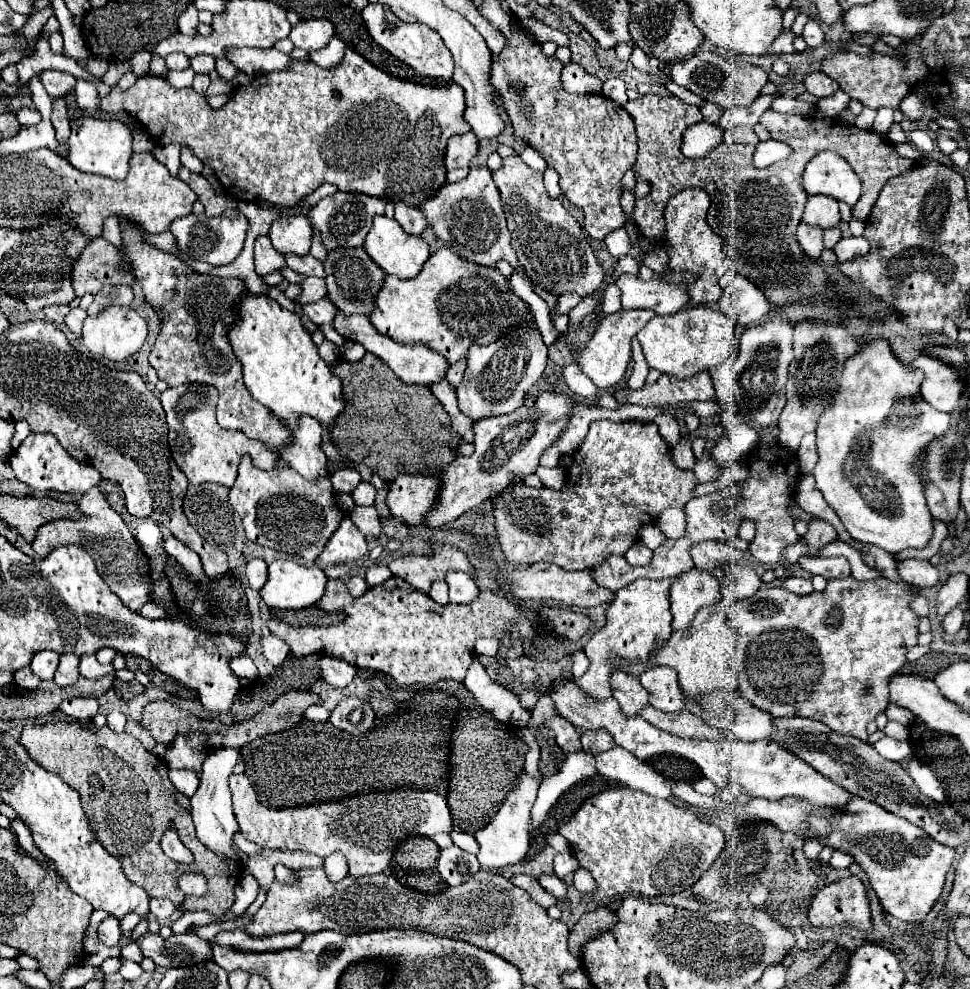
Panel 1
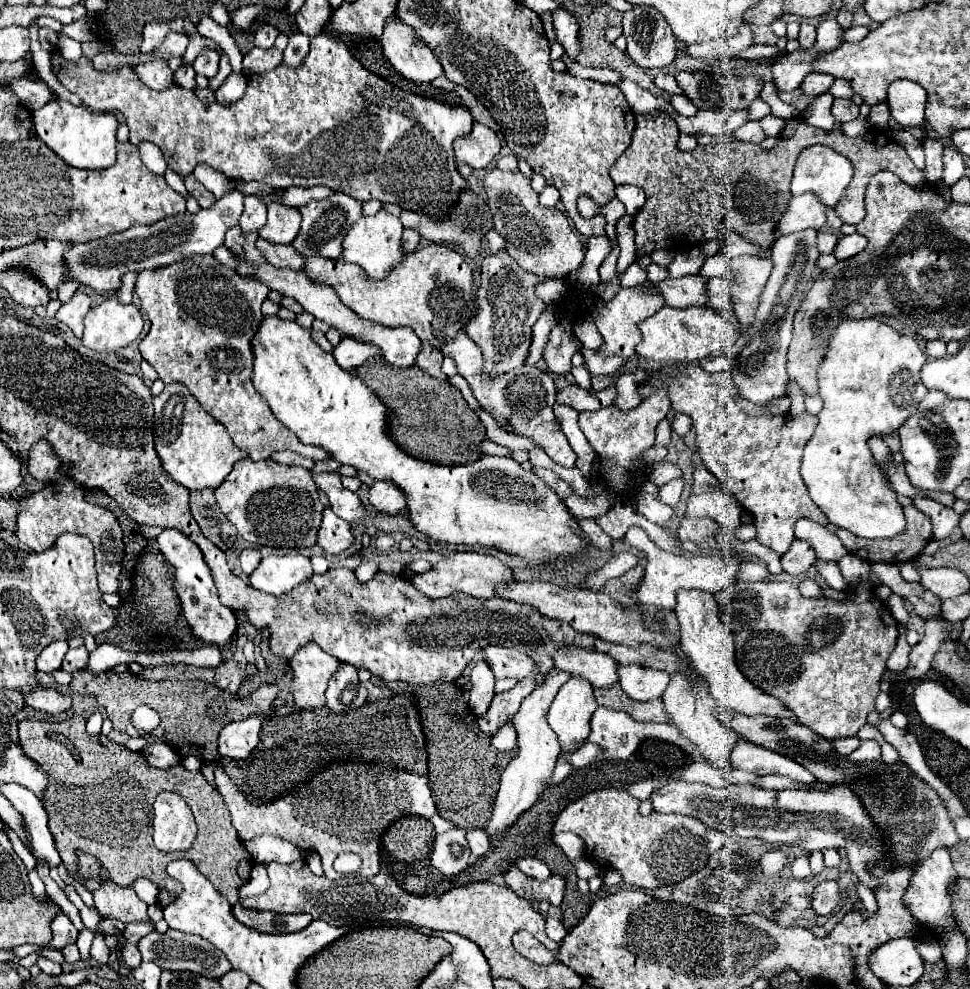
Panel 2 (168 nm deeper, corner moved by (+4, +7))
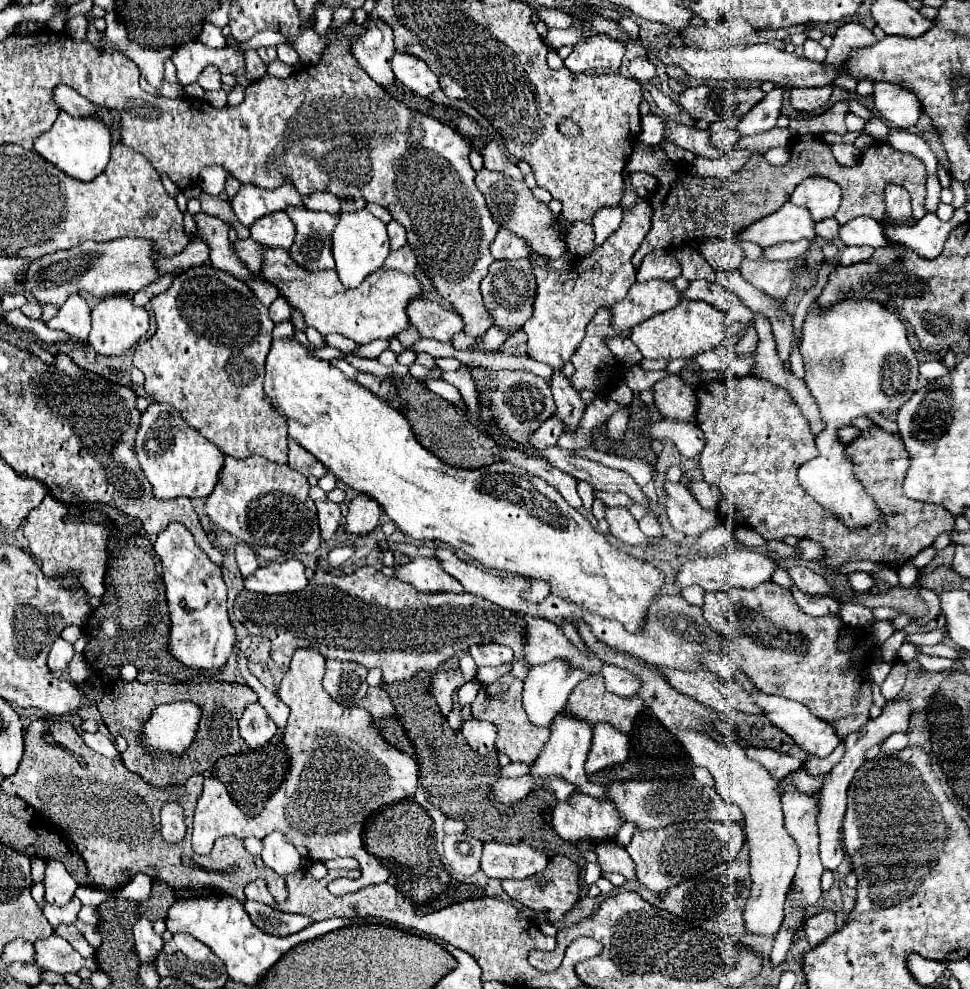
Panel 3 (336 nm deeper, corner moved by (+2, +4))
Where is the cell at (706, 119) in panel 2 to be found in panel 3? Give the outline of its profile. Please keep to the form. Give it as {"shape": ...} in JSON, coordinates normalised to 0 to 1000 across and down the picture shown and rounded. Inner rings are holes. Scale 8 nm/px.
{"shape":[[[749,130],[749,132],[741,132],[741,134],[735,134],[731,139],[731,145],[733,149],[737,149],[739,153],[752,153],[758,149],[758,145],[762,143],[762,134],[758,130]]]}

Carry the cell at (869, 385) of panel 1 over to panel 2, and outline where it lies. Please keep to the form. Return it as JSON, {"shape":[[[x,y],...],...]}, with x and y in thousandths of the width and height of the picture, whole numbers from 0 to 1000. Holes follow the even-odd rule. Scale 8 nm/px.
{"shape":[[[873,324],[867,326],[857,342],[855,356],[848,362],[842,382],[844,400],[848,404],[848,415],[844,417],[844,429],[830,451],[826,481],[834,493],[836,506],[851,518],[857,530],[871,534],[888,544],[921,544],[933,538],[935,526],[931,512],[925,506],[925,497],[919,493],[908,473],[900,467],[896,445],[900,441],[912,441],[916,435],[927,435],[933,425],[943,419],[947,404],[958,396],[947,376],[956,360],[945,350],[945,344],[923,336],[916,328],[906,324]]]}

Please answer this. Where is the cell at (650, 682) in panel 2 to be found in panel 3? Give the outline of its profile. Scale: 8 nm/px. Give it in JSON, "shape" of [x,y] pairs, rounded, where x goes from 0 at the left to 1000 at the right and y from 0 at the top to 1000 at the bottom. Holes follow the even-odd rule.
{"shape":[[[622,670],[620,683],[624,687],[624,695],[638,705],[653,705],[659,697],[657,685],[653,685],[653,680],[646,680],[644,676],[638,676],[634,672]]]}

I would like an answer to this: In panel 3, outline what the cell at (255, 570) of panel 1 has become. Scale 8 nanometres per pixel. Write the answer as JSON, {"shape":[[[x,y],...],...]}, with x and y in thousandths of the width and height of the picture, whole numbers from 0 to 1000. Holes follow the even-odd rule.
{"shape":[[[246,549],[242,553],[242,565],[244,565],[244,571],[246,571],[246,577],[251,583],[259,581],[265,573],[267,573],[267,567],[261,559],[261,555],[257,555],[253,549]]]}

